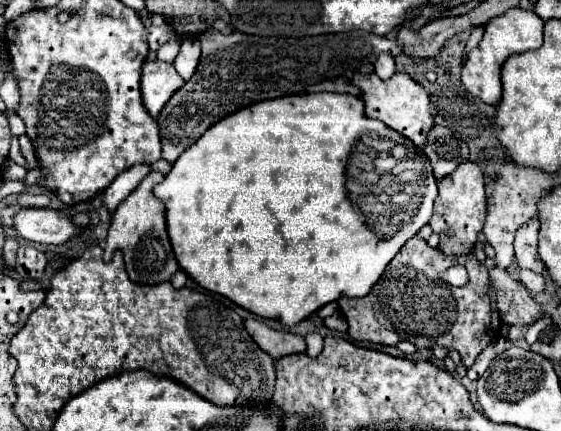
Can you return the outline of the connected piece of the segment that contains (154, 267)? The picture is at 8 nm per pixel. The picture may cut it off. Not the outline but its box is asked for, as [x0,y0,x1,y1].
[104,172,180,284]

